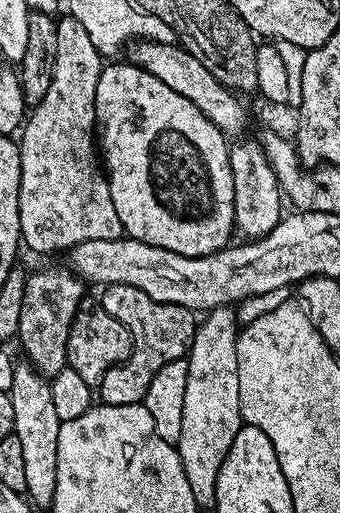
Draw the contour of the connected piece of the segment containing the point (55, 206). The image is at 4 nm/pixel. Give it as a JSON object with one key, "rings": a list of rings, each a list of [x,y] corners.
{"rings":[[[63,16],[57,20],[57,59],[51,68],[49,91],[45,91],[45,99],[30,110],[17,137],[21,155],[19,235],[22,244],[35,253],[55,253],[58,249],[70,251],[81,243],[89,243],[89,239],[124,236],[121,219],[117,219],[117,207],[113,207],[107,173],[101,168],[101,157],[97,152],[95,96],[97,79],[101,79],[105,61],[97,47],[93,47],[93,39],[89,39],[85,27],[81,27],[75,17]]]}

